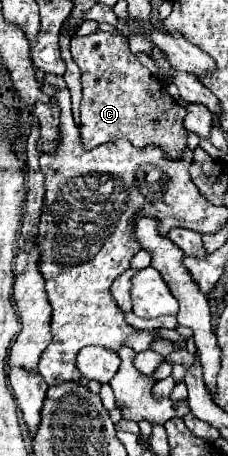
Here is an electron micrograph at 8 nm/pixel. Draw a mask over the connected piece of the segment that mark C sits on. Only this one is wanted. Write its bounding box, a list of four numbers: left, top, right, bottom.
[70,31,188,159]

